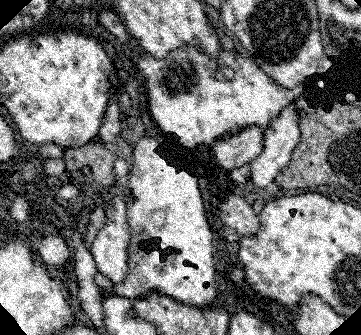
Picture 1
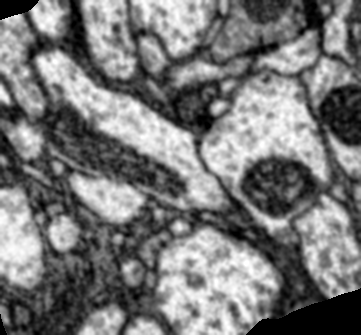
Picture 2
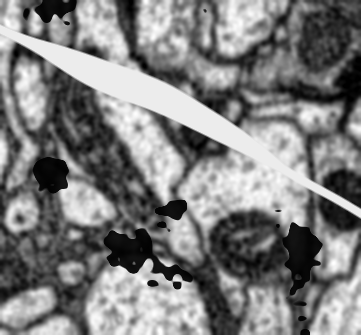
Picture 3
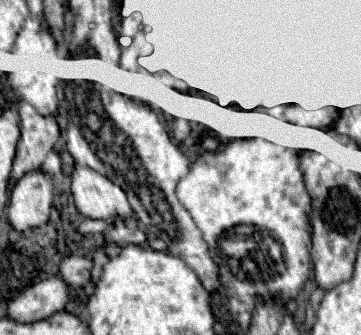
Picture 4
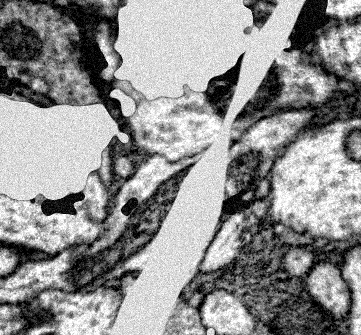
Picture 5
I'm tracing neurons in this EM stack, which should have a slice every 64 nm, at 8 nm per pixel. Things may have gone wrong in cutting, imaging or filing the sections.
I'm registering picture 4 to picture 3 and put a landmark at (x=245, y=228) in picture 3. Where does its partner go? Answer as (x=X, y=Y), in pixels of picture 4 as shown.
(x=245, y=237)

